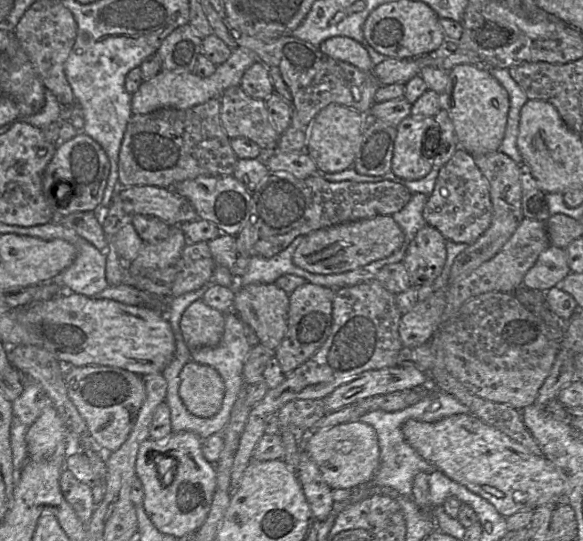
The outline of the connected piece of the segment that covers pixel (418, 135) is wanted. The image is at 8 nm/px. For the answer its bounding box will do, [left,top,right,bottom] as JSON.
[391,117,435,180]

